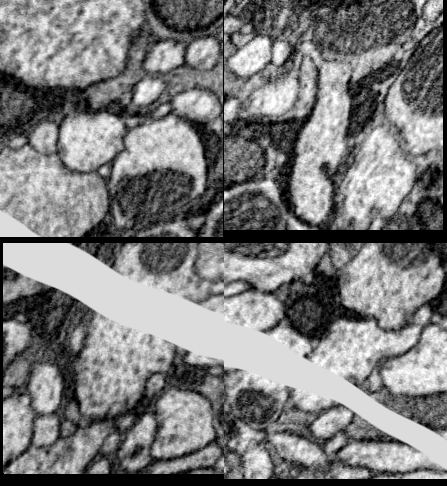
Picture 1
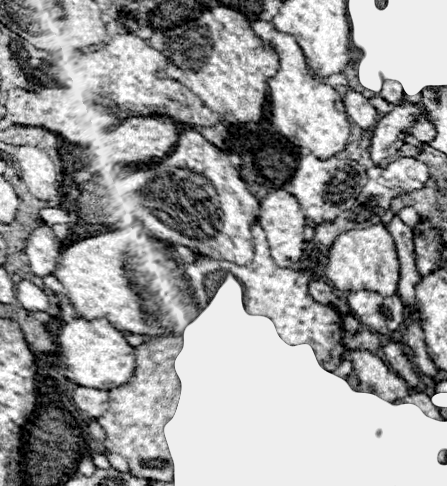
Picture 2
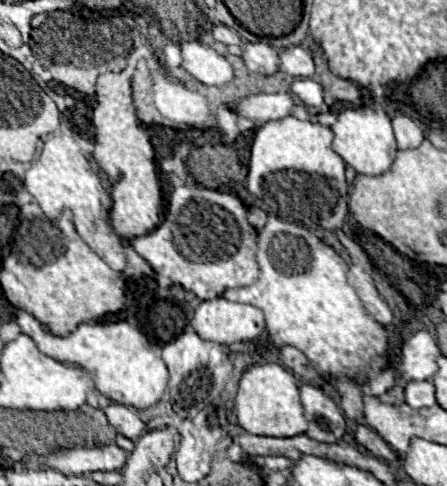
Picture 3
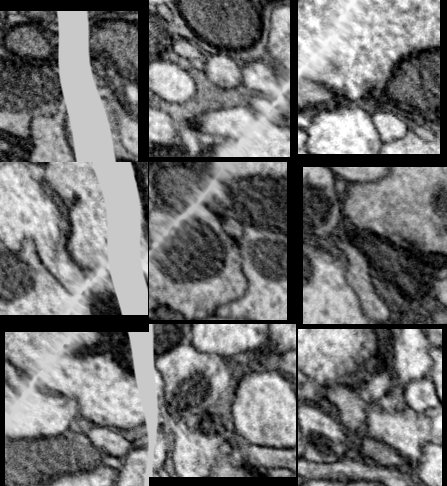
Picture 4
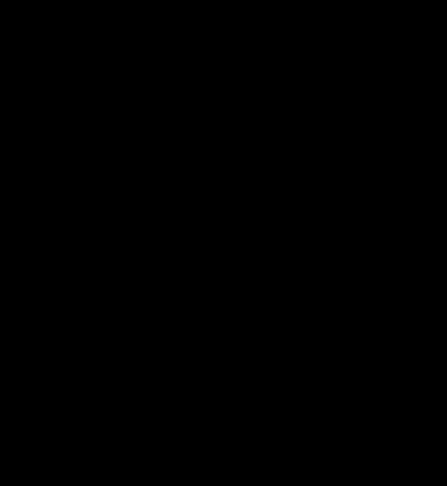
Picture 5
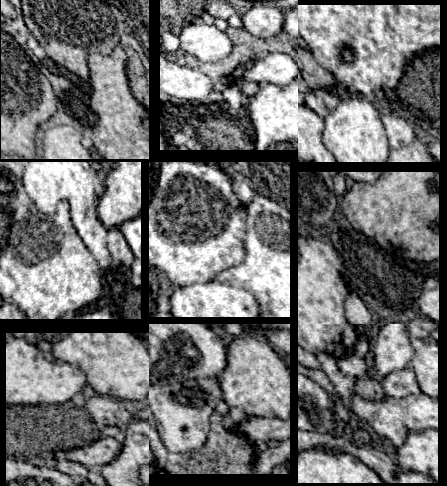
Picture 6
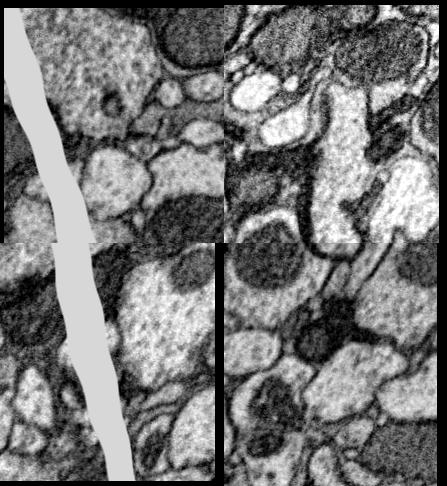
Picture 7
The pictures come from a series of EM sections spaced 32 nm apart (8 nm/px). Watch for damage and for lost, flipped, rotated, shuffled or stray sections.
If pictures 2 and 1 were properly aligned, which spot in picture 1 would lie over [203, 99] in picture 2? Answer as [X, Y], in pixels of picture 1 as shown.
[355, 258]

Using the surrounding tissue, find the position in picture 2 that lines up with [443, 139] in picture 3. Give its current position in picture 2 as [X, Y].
[98, 439]

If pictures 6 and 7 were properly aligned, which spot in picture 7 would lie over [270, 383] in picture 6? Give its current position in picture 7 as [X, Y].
[189, 433]

